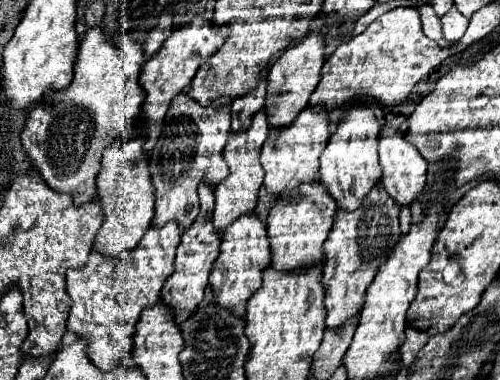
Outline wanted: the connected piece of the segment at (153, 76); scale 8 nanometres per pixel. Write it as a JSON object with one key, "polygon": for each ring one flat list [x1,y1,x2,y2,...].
{"polygon":[[194,17,194,21,172,31,172,35,162,43,162,47,144,63,140,73,140,85,146,91,142,111,147,122,156,124,164,120,172,97,192,83,192,77,196,75,200,63,208,59,226,41,228,33,230,25,214,25,200,17]]}

